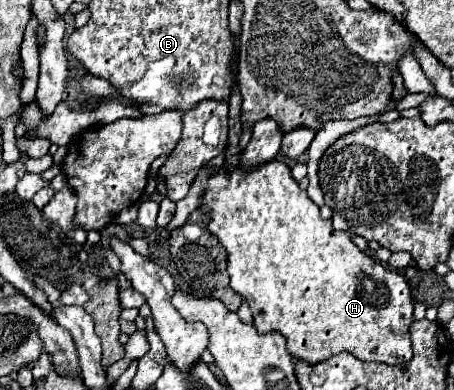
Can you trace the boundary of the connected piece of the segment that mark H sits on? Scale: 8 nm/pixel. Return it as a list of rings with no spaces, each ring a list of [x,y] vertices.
[[[274,159],[268,163],[262,163],[258,167],[252,169],[242,169],[242,165],[238,165],[236,169],[228,171],[226,165],[218,167],[212,171],[212,175],[206,181],[206,189],[200,197],[200,211],[204,215],[210,217],[208,221],[208,231],[212,235],[218,237],[220,245],[226,249],[226,257],[228,257],[228,275],[230,275],[230,287],[244,297],[244,301],[250,305],[252,315],[254,315],[254,325],[260,333],[268,333],[268,331],[278,331],[288,339],[288,351],[290,355],[304,359],[306,363],[320,363],[336,353],[348,351],[354,357],[362,359],[362,361],[380,361],[380,363],[406,363],[412,359],[412,347],[410,347],[410,333],[408,333],[408,325],[414,321],[412,311],[414,311],[414,301],[410,295],[410,285],[404,279],[404,275],[400,271],[390,271],[386,269],[382,263],[378,263],[376,259],[372,259],[370,255],[366,255],[364,251],[360,251],[348,233],[344,231],[336,231],[332,227],[330,219],[322,219],[320,217],[320,207],[298,187],[298,183],[292,179],[290,175],[290,167],[282,161],[282,159]]]

